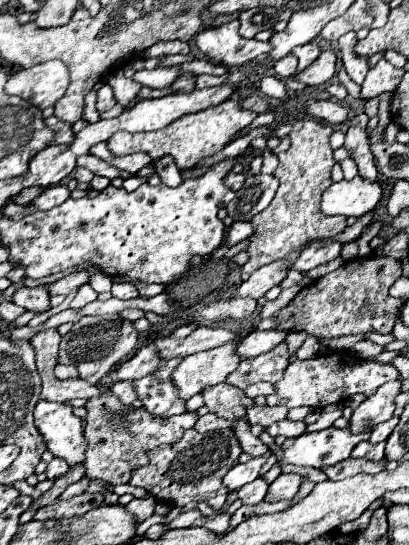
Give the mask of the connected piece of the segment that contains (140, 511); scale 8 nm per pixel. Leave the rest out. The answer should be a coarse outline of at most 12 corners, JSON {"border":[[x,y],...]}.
{"border":[[152,495],[132,499],[126,511],[136,523],[146,521],[154,513],[156,499]]}

